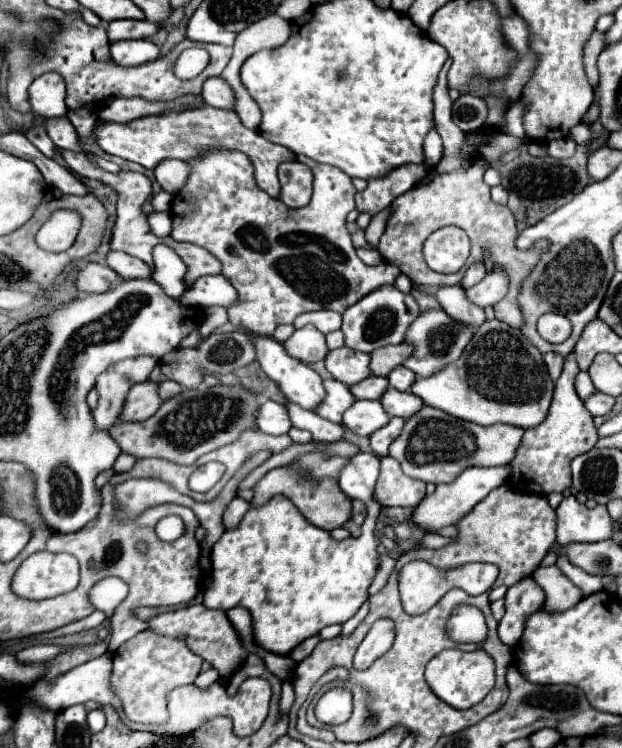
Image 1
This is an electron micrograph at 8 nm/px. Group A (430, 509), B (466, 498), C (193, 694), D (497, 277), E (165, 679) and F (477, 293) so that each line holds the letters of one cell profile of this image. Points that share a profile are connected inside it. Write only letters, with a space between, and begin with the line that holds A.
A B
C
D F
E

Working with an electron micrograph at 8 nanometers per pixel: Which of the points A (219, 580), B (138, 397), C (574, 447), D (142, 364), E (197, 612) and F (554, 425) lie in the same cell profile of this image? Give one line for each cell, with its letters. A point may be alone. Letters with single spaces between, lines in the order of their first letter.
A
B
C F
D
E

